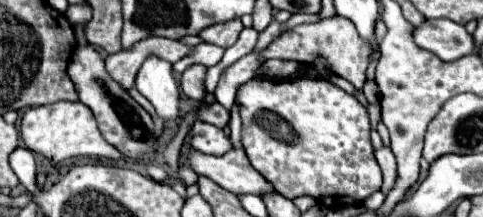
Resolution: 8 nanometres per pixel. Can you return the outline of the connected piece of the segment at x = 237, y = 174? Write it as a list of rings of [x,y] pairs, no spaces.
[[[232,148],[228,150],[228,154],[224,156],[210,156],[210,154],[202,154],[202,152],[196,152],[196,150],[190,150],[188,158],[182,156],[182,150],[180,150],[180,156],[178,156],[178,164],[180,166],[190,166],[198,176],[206,176],[210,180],[214,180],[218,186],[222,186],[224,190],[230,190],[234,194],[256,194],[256,196],[262,196],[264,192],[272,190],[270,182],[266,182],[248,162],[246,154],[242,148]]]

